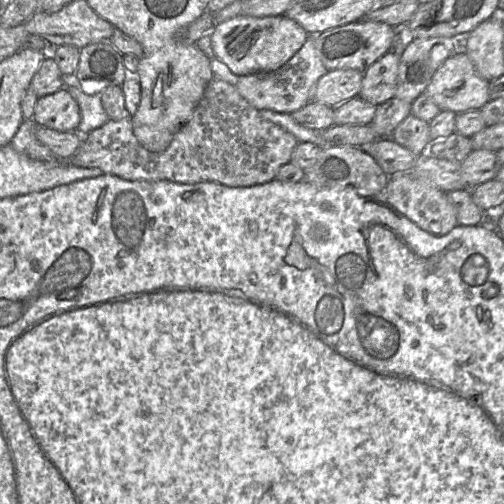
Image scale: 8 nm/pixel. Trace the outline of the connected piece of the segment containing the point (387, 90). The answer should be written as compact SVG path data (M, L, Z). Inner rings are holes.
M388 51L363 73L359 97L376 106L395 97L400 56Z

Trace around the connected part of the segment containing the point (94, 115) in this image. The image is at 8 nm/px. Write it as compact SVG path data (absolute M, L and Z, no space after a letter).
M65 76L62 88L69 91L80 107L81 121L77 132L81 136L101 127L110 119L102 106L100 94L88 95L84 93L73 79L68 79Z

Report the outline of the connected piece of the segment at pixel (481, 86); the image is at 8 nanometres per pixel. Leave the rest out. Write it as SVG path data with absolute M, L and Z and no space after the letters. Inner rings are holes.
M459 42L458 49L437 69L425 93L441 110L455 113L480 110L490 101L489 81L479 75L468 55L459 48Z

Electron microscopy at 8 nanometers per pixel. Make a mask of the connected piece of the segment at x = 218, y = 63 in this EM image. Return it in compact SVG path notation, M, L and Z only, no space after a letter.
M308 35L303 46L284 65L270 72L237 75L217 57L213 57L210 64L214 77L233 85L240 95L257 110L269 109L289 114L301 109L312 100L317 81L328 71L318 57L315 36L312 35Z

